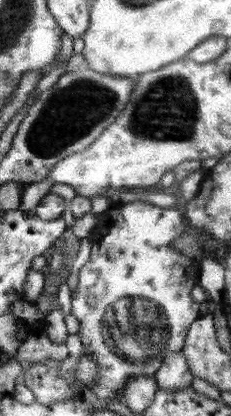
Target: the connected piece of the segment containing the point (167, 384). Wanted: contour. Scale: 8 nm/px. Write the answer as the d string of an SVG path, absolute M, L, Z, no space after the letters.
M170 352L161 358L154 377L157 387L164 391L176 391L178 388L187 388L193 380L184 352Z

